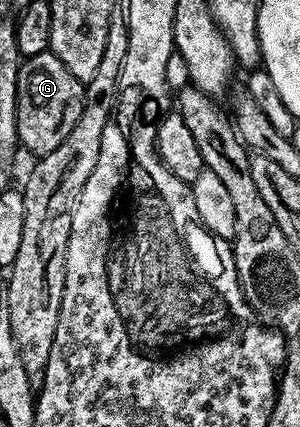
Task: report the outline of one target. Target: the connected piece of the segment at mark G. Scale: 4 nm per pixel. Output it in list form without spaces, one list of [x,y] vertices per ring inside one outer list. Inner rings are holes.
[[[45,50],[36,55],[26,56],[19,64],[17,73],[17,133],[22,150],[32,151],[35,157],[53,153],[73,125],[77,125],[77,117],[81,117],[85,85],[51,50]]]

